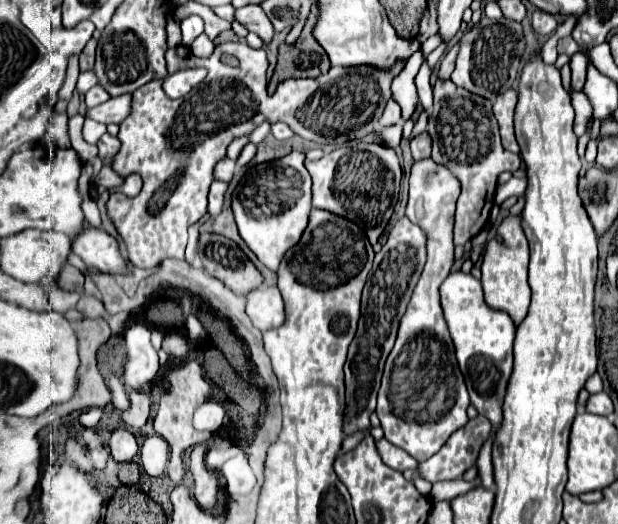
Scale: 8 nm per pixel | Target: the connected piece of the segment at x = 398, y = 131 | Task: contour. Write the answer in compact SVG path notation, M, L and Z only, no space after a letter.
M402 123L392 125L392 127L388 127L388 129L382 129L380 135L382 135L384 141L390 141L390 143L388 143L390 147L396 147L402 140Z

